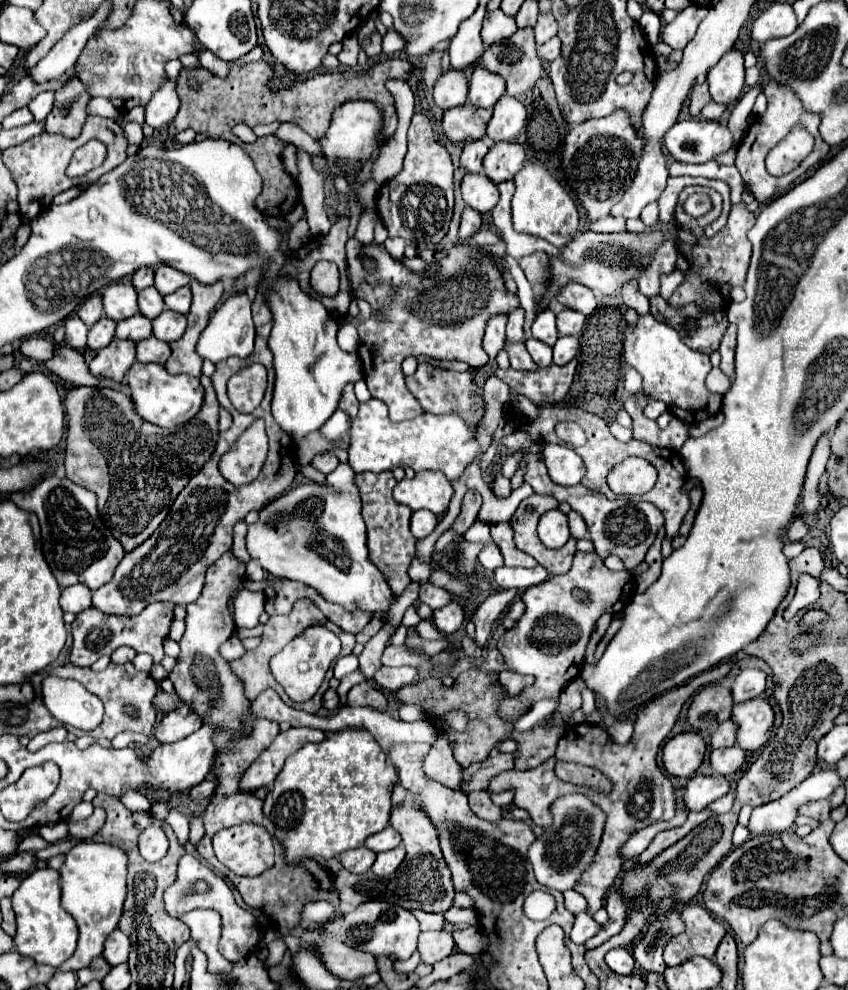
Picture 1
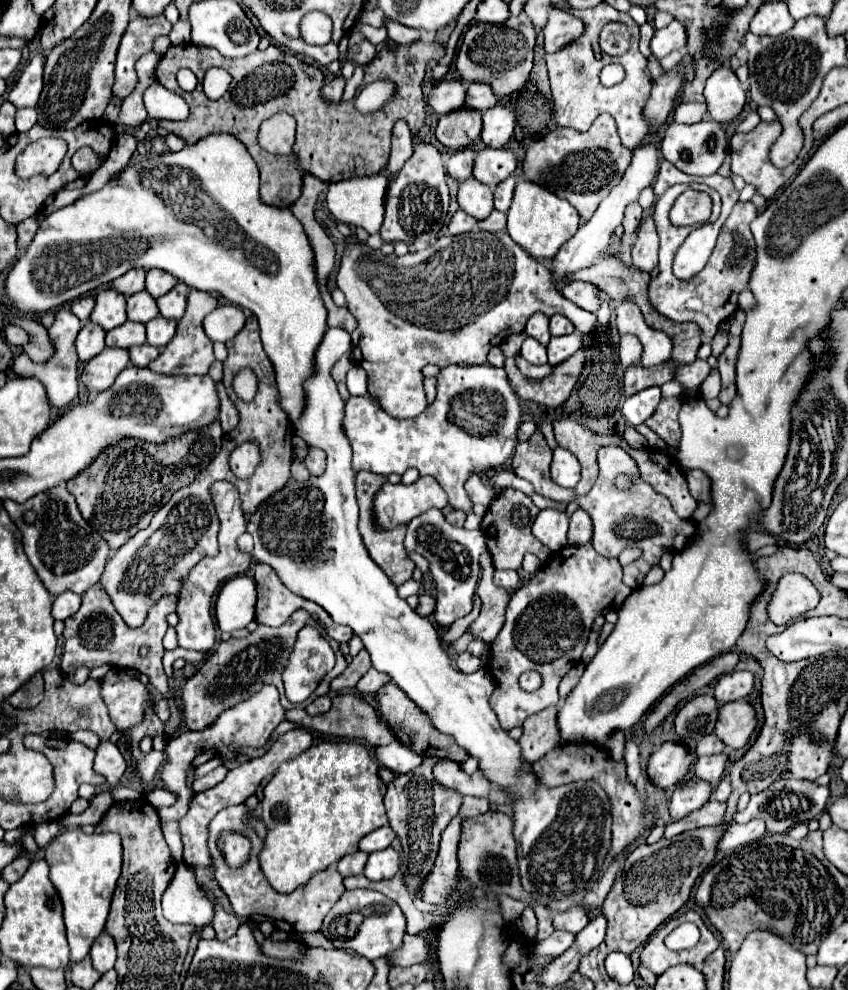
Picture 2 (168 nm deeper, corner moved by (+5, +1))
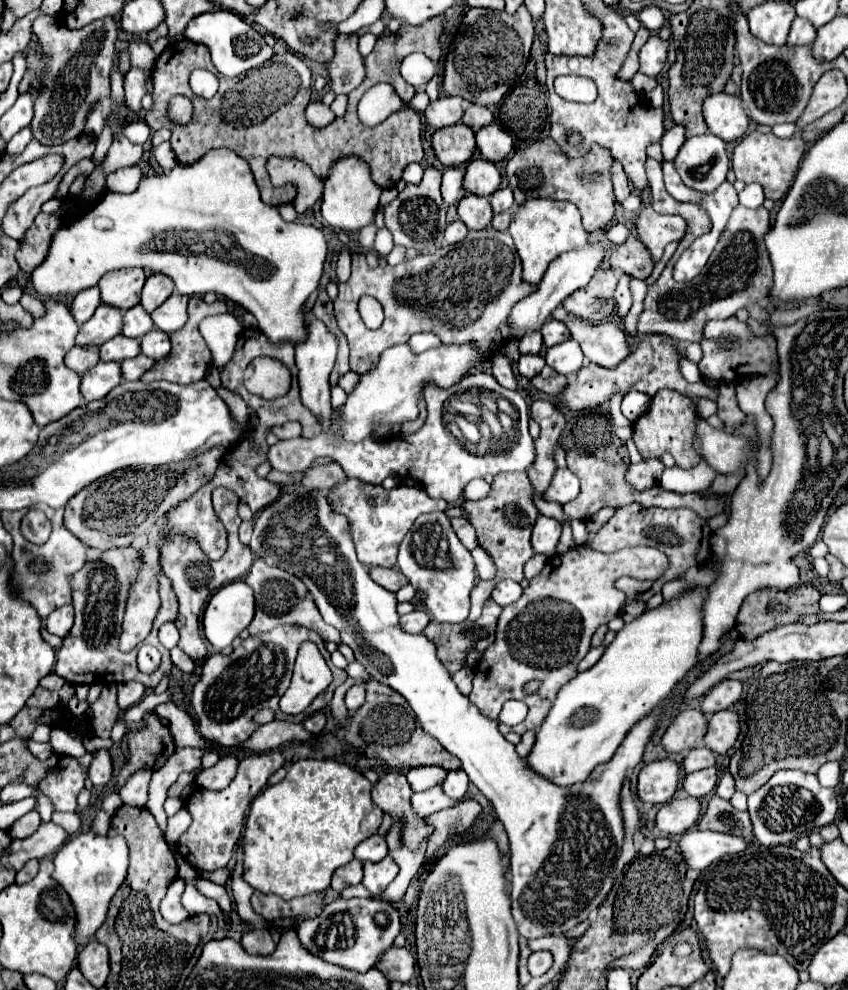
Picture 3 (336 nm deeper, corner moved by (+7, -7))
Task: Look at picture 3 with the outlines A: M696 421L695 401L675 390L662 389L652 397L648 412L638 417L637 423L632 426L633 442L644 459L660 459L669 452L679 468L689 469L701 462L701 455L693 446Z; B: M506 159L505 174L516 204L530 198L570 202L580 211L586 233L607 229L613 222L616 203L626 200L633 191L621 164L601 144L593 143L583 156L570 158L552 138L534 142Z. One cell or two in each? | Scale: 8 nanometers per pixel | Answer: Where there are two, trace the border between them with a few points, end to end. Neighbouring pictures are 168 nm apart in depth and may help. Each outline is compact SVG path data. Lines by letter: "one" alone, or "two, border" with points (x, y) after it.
A: one
B: two, border (615, 161), (610, 168), (610, 177), (617, 201)

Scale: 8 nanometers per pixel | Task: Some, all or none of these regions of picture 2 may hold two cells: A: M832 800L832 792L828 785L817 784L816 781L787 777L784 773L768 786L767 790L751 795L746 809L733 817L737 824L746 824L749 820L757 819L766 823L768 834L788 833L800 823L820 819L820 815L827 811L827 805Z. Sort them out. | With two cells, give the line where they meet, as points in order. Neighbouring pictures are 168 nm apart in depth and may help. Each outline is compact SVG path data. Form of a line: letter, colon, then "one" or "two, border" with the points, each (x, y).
A: one

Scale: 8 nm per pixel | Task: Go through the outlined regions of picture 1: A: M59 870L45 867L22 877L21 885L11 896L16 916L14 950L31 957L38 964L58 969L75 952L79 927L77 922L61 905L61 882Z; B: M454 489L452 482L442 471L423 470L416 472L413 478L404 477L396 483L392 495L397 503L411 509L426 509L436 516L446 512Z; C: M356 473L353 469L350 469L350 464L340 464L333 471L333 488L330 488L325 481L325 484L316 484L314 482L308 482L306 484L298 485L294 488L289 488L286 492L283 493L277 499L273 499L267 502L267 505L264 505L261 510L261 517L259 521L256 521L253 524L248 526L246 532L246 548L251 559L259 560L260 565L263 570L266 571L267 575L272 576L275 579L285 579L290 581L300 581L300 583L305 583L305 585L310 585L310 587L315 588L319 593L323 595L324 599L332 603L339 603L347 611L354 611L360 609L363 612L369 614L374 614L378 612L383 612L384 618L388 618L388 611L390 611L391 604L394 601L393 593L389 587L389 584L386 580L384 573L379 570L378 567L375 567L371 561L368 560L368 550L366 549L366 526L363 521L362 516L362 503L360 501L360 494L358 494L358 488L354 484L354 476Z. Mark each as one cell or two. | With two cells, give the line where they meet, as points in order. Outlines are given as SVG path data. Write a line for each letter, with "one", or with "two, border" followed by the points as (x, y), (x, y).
A: one
B: one
C: one

